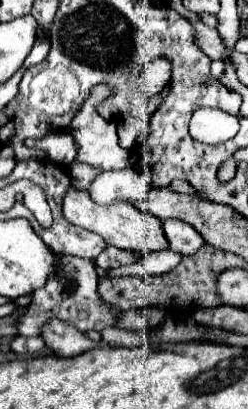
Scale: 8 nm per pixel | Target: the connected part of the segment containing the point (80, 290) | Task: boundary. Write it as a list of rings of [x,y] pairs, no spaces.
[[[57,255],[57,271],[53,275],[49,275],[45,287],[41,287],[39,291],[33,293],[33,301],[29,307],[25,307],[25,311],[17,317],[17,335],[23,337],[31,337],[31,335],[39,335],[39,327],[51,319],[57,317],[61,321],[67,321],[71,325],[75,325],[79,331],[101,331],[109,325],[113,325],[113,319],[117,315],[117,311],[111,311],[109,307],[103,305],[103,301],[97,295],[97,265],[93,259],[79,259],[79,257],[71,257],[71,255]]]

